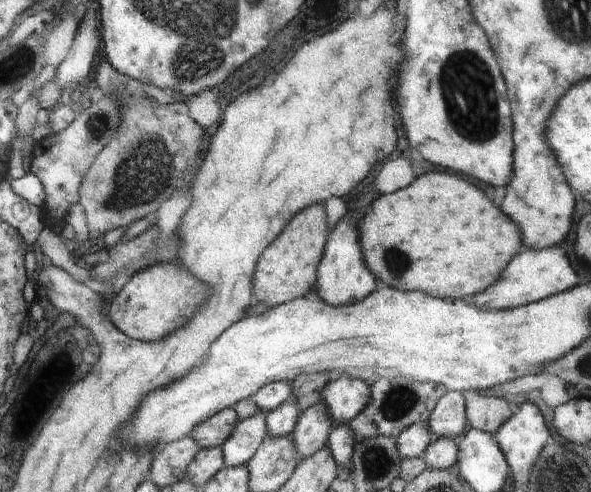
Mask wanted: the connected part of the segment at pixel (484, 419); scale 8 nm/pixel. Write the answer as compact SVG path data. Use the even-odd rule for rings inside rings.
M474 392L463 393L466 404L466 419L477 430L495 434L509 418L513 418L516 408L505 399L493 396L483 396Z

